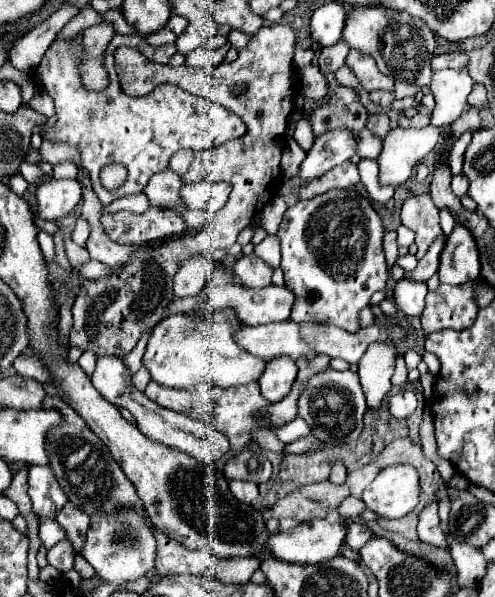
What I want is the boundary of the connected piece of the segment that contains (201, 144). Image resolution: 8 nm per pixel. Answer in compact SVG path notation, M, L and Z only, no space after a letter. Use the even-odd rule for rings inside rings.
M117 34L103 56L103 66L107 70L109 84L105 90L93 92L83 86L81 72L77 68L81 62L85 62L85 48L81 46L81 38L75 36L71 40L55 40L49 46L41 64L31 74L31 82L35 84L35 88L47 90L55 104L57 122L47 128L47 140L65 142L79 150L79 168L91 172L93 192L103 206L109 206L111 202L125 196L143 194L147 182L151 180L151 174L165 170L169 158L177 150L189 148L193 152L201 152L207 148L221 146L233 138L241 138L245 134L245 124L239 116L205 98L185 94L181 88L171 84L163 84L143 98L125 96L119 88L119 80L113 70L113 54L119 46L135 48L157 64L169 64L171 56L177 52L175 44L153 48L139 34ZM111 162L119 162L129 170L125 186L117 192L107 192L99 182L99 170Z

